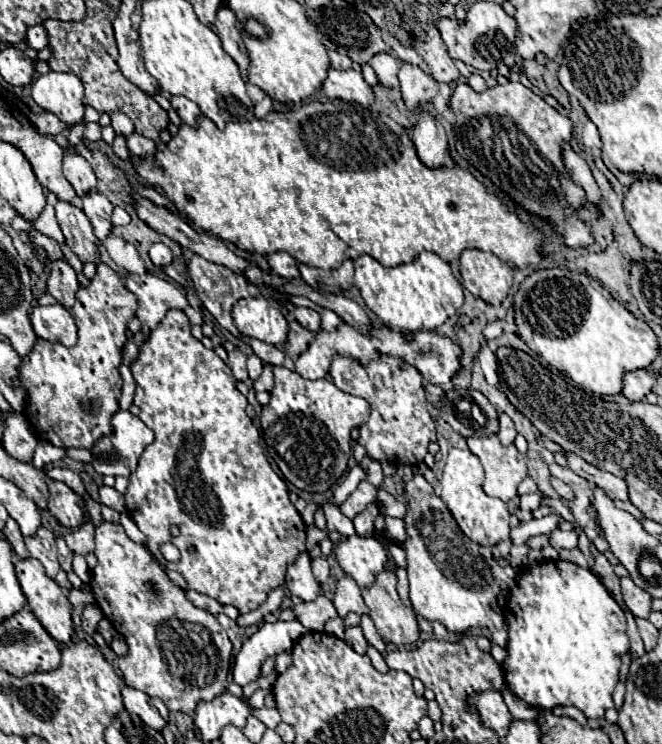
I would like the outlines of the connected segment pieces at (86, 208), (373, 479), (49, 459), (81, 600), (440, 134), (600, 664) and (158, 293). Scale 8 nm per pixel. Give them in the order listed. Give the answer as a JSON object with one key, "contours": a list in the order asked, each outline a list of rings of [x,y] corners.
{"contours":[[[[89,192],[89,196],[85,196],[81,200],[81,208],[87,214],[89,222],[93,224],[95,236],[99,240],[107,238],[107,234],[113,232],[113,224],[111,224],[111,214],[113,214],[113,204],[101,196],[99,192]]],[[[365,456],[365,458],[359,462],[359,466],[365,470],[365,480],[379,488],[381,482],[383,482],[383,468],[381,468],[379,460],[375,460],[375,458],[371,458],[371,456]]],[[[39,441],[31,464],[37,469],[43,469],[53,462],[62,459],[65,455],[65,450],[57,448],[49,444],[49,442]]],[[[85,584],[85,590],[71,590],[69,594],[69,602],[71,602],[71,606],[73,606],[73,624],[75,626],[81,626],[81,612],[83,612],[83,608],[89,604],[95,604],[95,598],[93,596],[93,592],[91,592],[91,588]]],[[[419,112],[419,120],[413,126],[413,144],[421,162],[429,168],[445,166],[451,162],[445,128],[431,112]]],[[[547,560],[547,562],[539,562],[537,566],[527,566],[521,574],[517,574],[515,578],[515,586],[509,592],[507,598],[507,612],[511,618],[509,624],[509,642],[507,642],[507,660],[503,664],[505,670],[505,684],[507,688],[519,696],[521,700],[525,700],[529,706],[533,708],[543,708],[543,710],[551,710],[553,706],[575,706],[579,710],[585,712],[587,718],[603,718],[605,710],[613,708],[613,690],[619,682],[619,666],[621,666],[621,656],[629,652],[629,636],[627,636],[627,622],[625,622],[625,614],[621,610],[621,606],[613,600],[613,596],[607,592],[607,588],[601,584],[601,580],[589,570],[589,568],[581,568],[577,564],[565,562],[565,560]]],[[[147,272],[147,274],[125,274],[123,284],[129,292],[137,296],[137,318],[143,326],[143,332],[149,334],[165,318],[167,310],[187,308],[187,298],[181,288],[169,284],[167,280]]]]}

